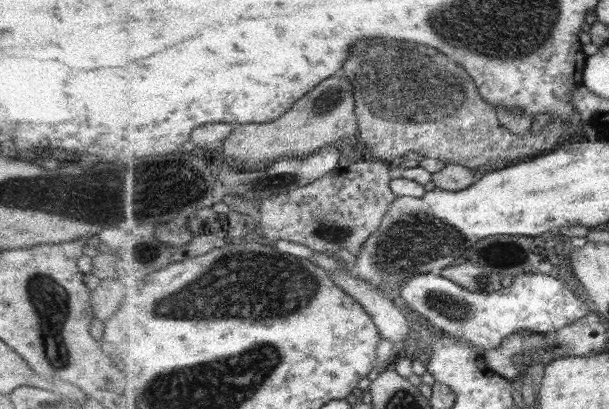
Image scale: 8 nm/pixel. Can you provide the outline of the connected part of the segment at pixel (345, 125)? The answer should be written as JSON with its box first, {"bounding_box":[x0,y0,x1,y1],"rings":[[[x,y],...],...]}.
{"bounding_box":[221,74,360,166],"rings":[[[335,74],[306,94],[293,108],[267,124],[235,125],[233,134],[221,146],[221,157],[247,166],[257,162],[273,163],[285,158],[313,155],[339,140],[359,140],[360,126],[356,113],[356,94],[347,77]]]}

